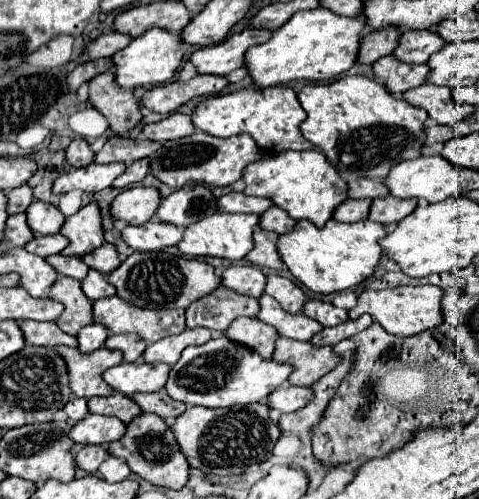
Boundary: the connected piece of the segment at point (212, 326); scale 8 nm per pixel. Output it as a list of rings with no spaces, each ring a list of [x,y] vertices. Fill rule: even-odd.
[[[221,286],[213,290],[203,300],[199,298],[185,310],[187,328],[209,328],[213,332],[225,332],[229,324],[239,316],[255,318],[259,302],[255,298],[243,298],[233,290],[223,290]]]

